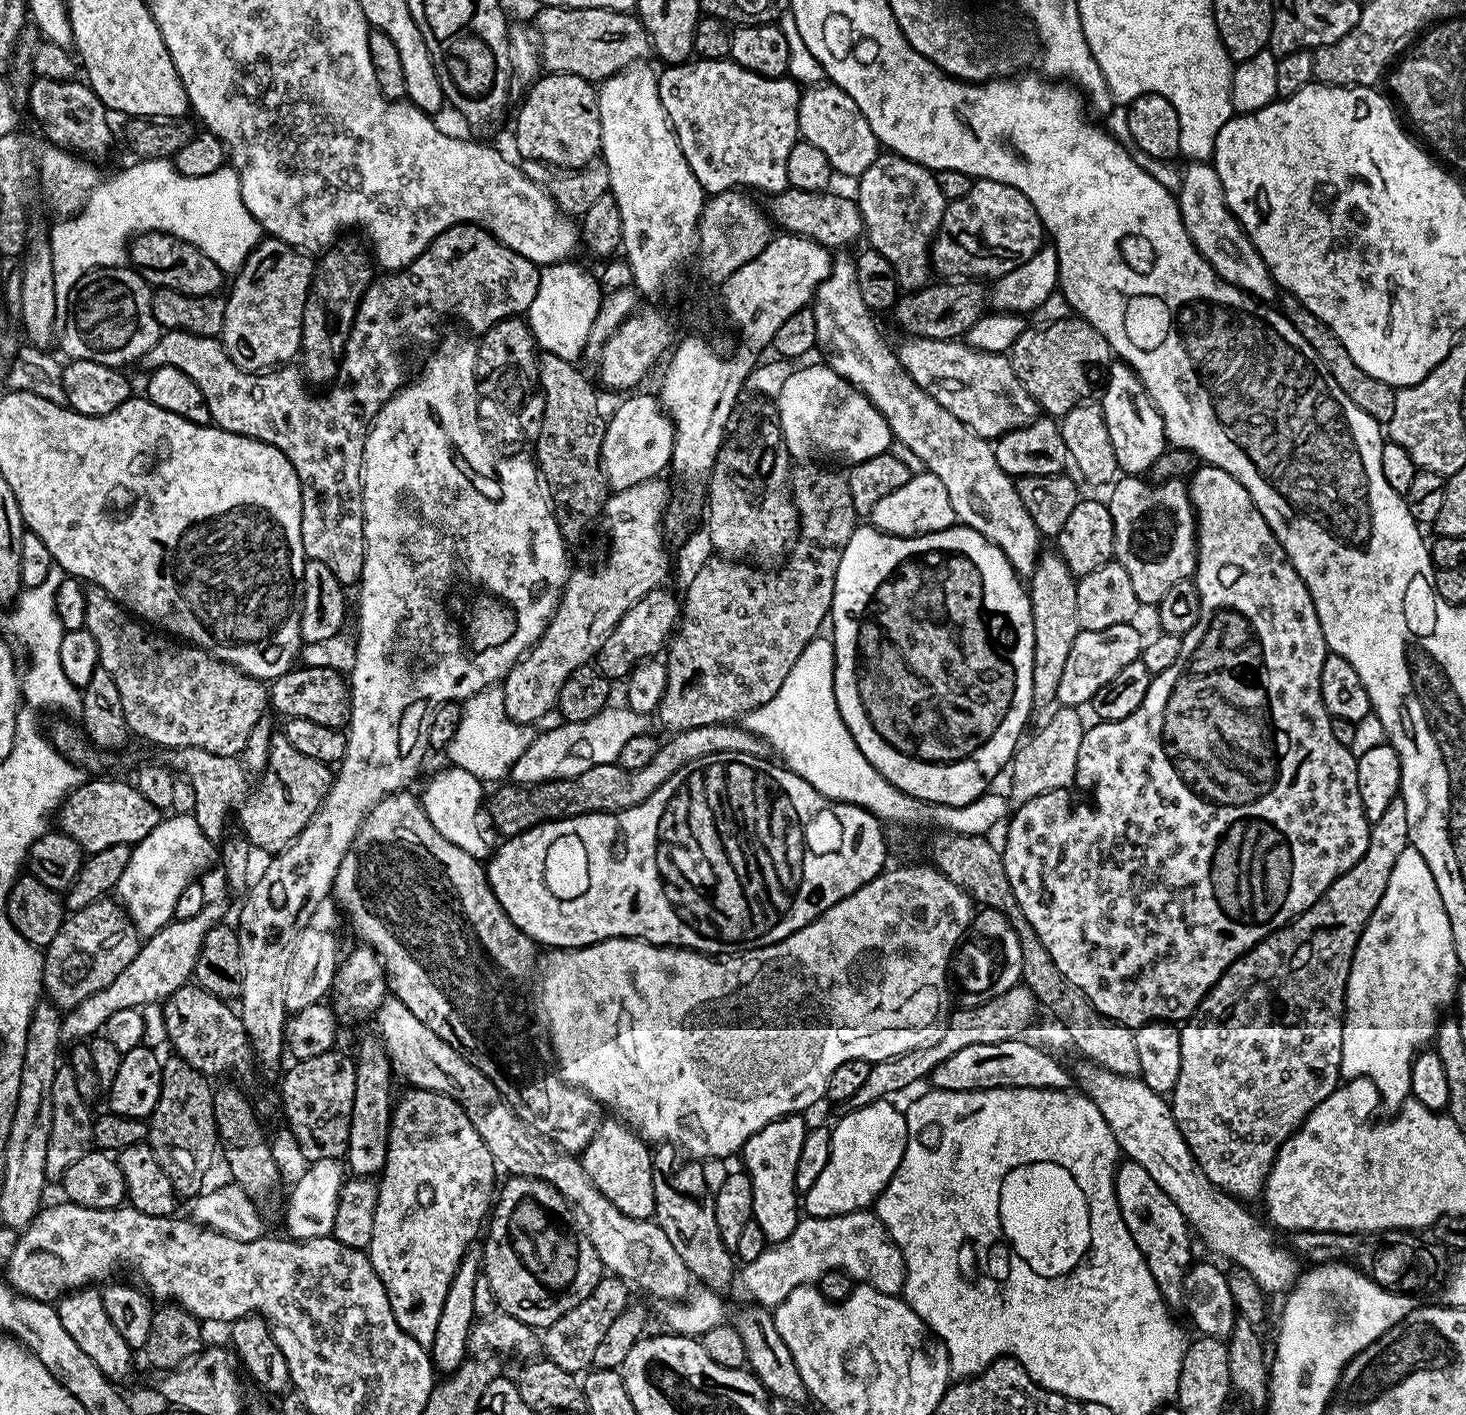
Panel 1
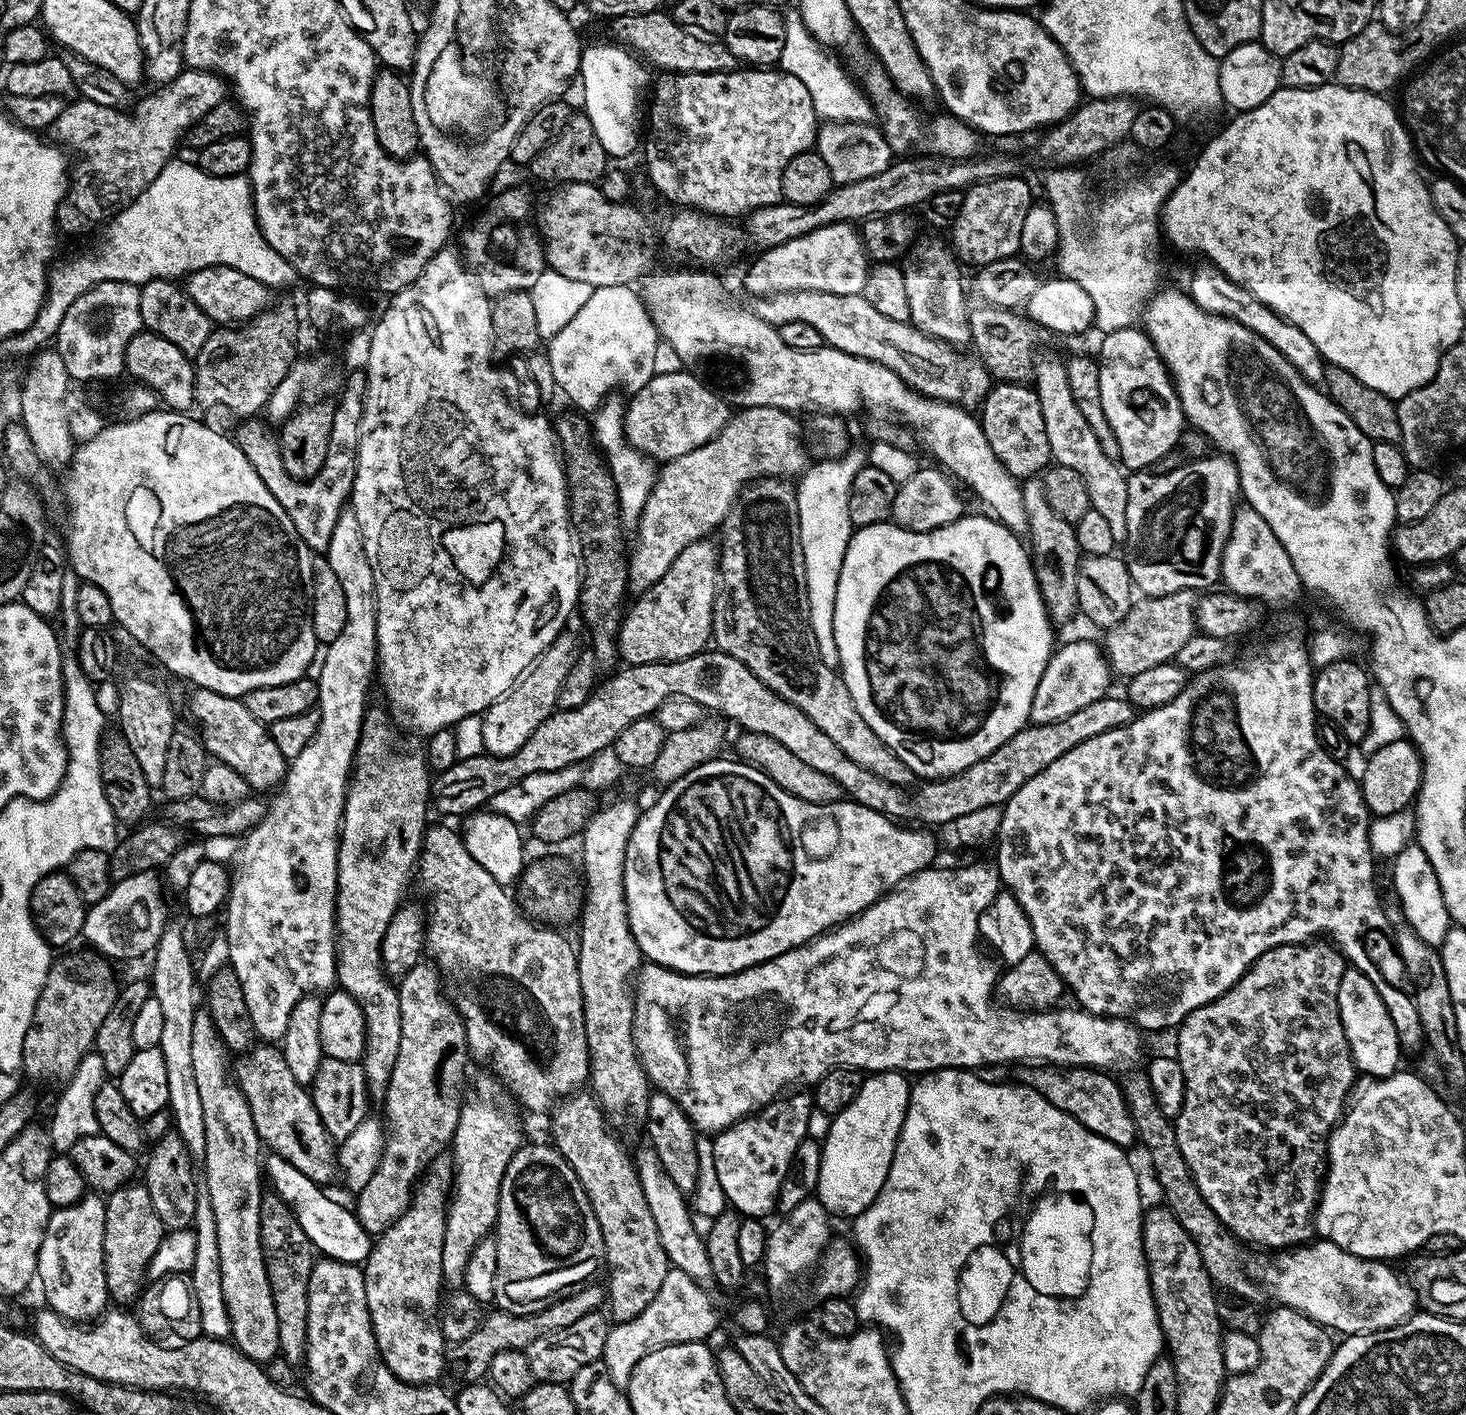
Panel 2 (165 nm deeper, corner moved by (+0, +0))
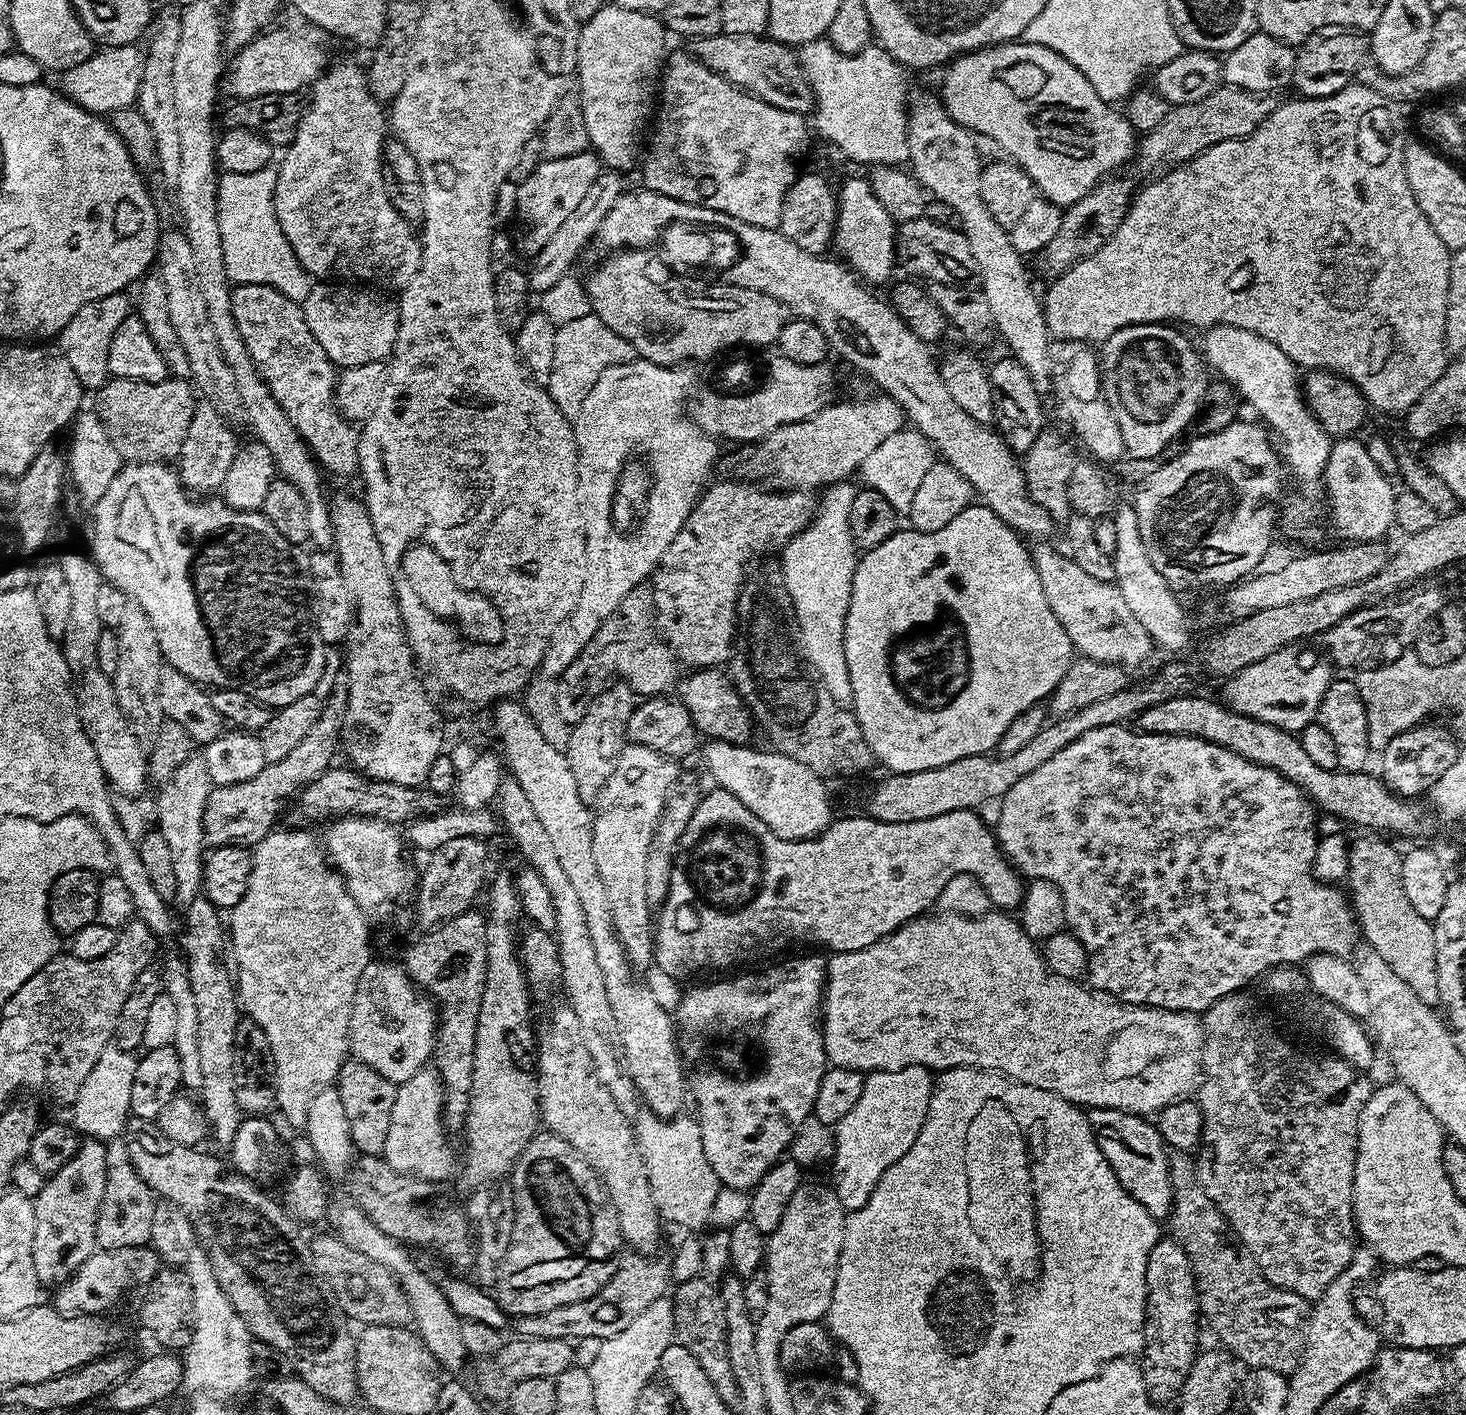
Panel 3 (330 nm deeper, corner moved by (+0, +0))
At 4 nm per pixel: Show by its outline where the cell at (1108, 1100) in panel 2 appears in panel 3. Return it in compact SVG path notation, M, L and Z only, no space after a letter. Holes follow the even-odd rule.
M1090 1108L1086 1115L1092 1131L1096 1133L1098 1146L1121 1186L1155 1220L1167 1221L1168 1213L1172 1211L1172 1191L1168 1181L1169 1153L1155 1123L1143 1115L1113 1108Z

